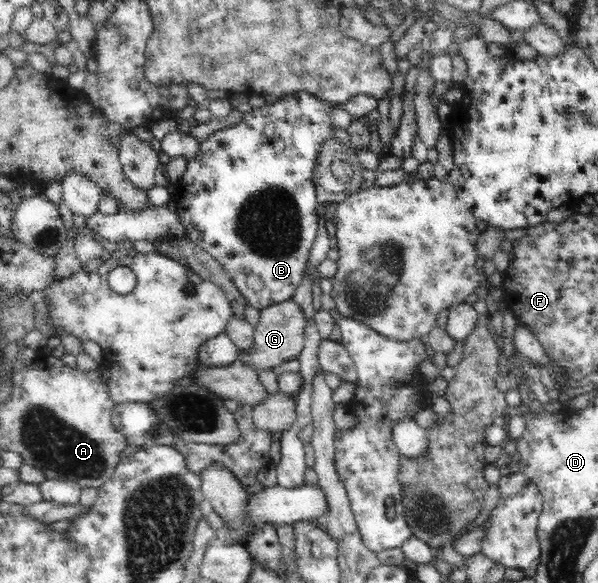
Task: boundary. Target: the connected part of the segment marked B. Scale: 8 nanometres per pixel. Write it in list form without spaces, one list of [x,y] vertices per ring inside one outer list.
[[[294,92],[290,95],[280,97],[274,103],[266,103],[260,108],[254,107],[251,111],[245,112],[243,120],[235,126],[219,129],[212,132],[208,137],[200,142],[200,147],[193,160],[188,161],[186,171],[183,176],[178,178],[178,182],[171,187],[171,201],[177,206],[176,213],[180,222],[186,229],[186,237],[189,238],[199,249],[207,252],[218,260],[221,267],[227,272],[236,288],[247,299],[247,304],[262,310],[274,304],[279,304],[284,300],[290,299],[295,294],[297,286],[304,278],[304,270],[309,259],[310,250],[317,237],[318,224],[320,218],[317,214],[317,189],[313,182],[313,172],[317,164],[317,156],[321,150],[321,144],[329,138],[333,138],[333,132],[337,127],[331,121],[331,110],[335,110],[335,103],[325,103],[319,98],[305,92]]]

